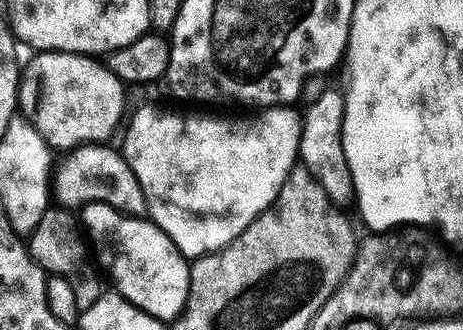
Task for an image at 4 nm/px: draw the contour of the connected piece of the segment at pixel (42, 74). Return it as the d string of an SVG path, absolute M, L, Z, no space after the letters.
M46 50L32 57L20 71L17 100L20 113L38 130L46 144L57 152L72 152L78 146L108 143L113 129L120 127L126 117L126 83L104 65L95 66L83 54Z

